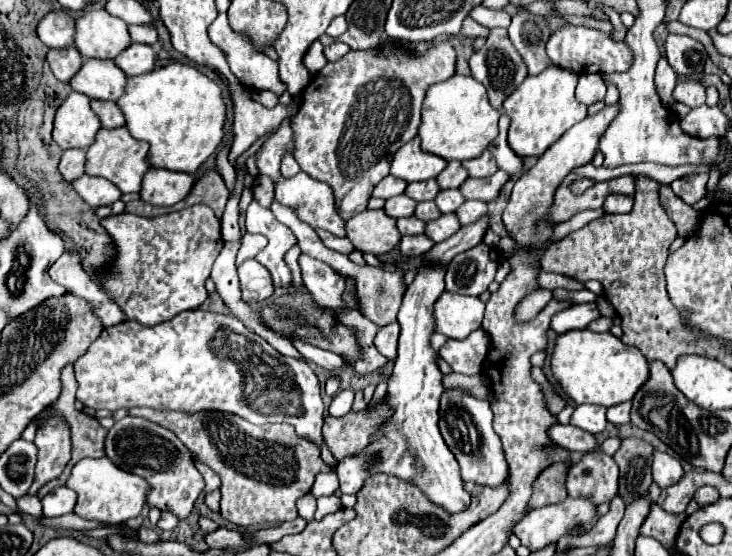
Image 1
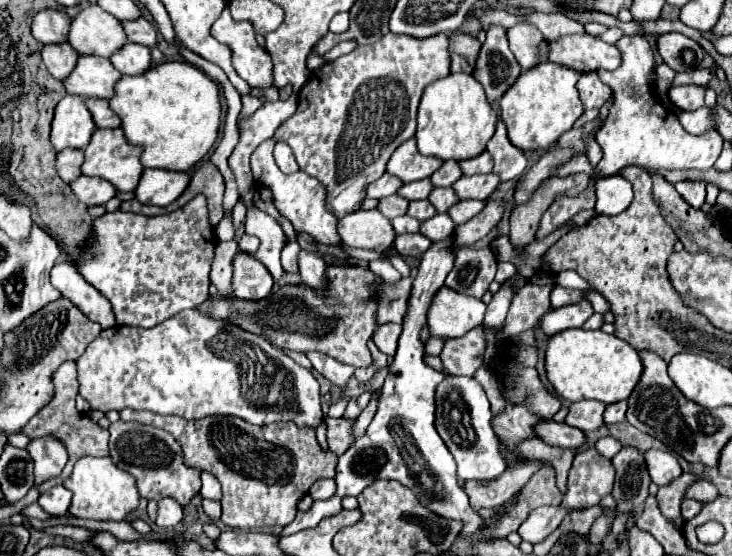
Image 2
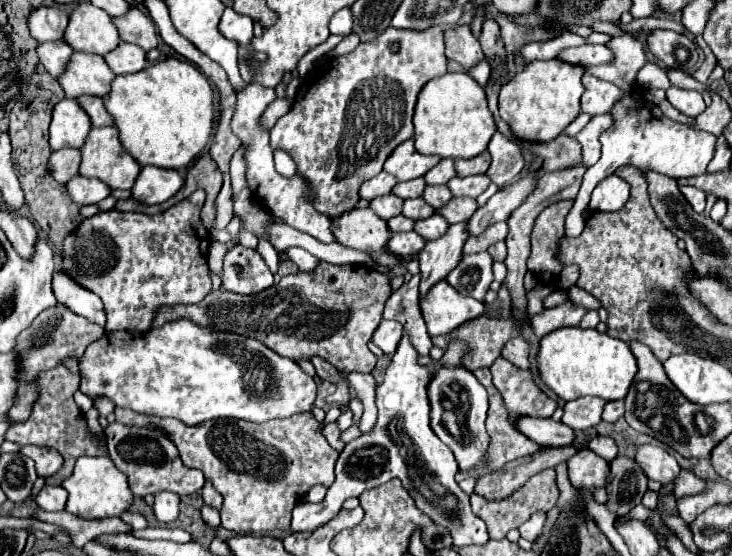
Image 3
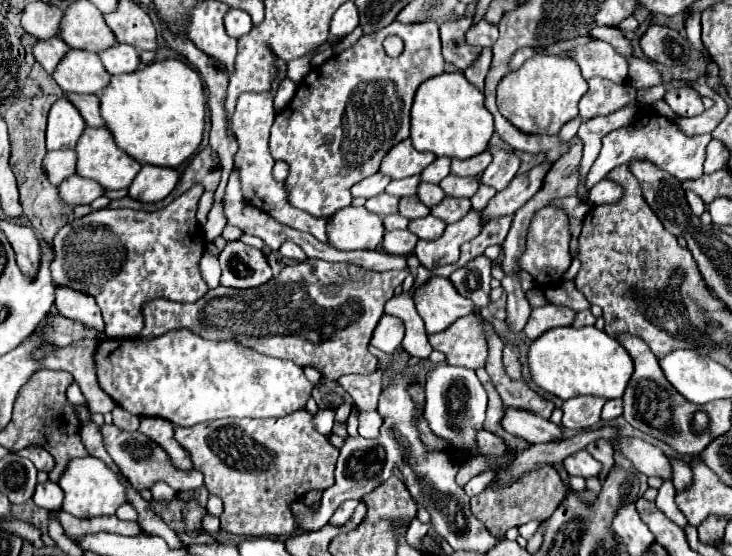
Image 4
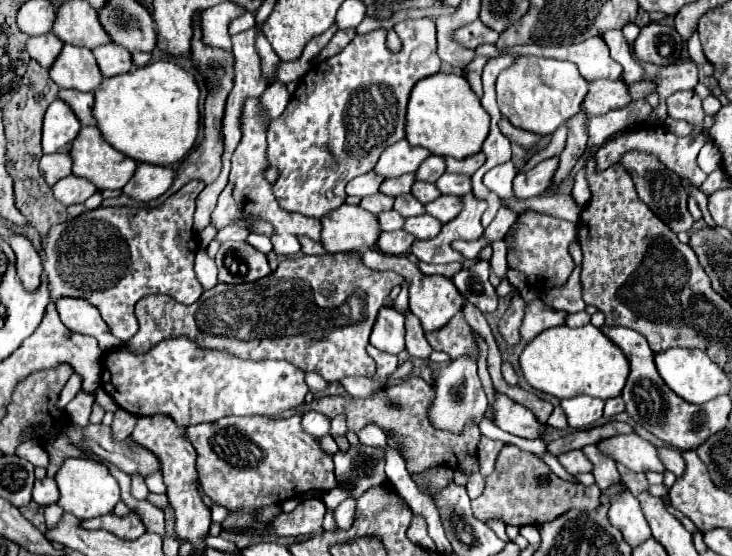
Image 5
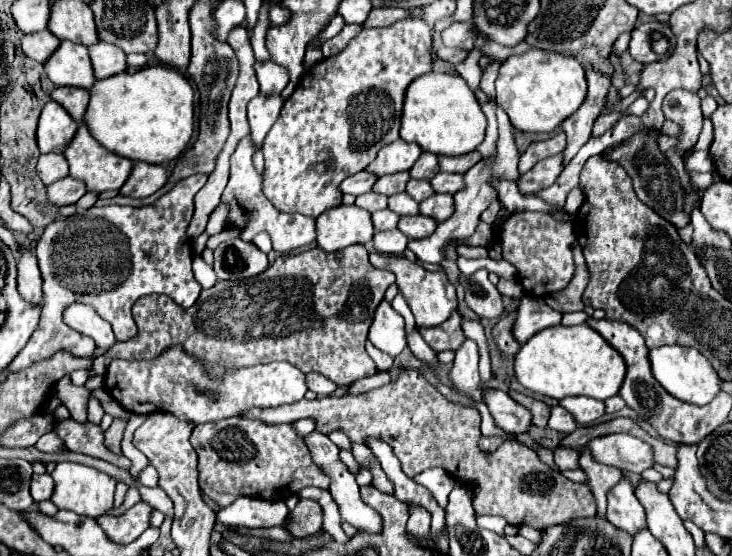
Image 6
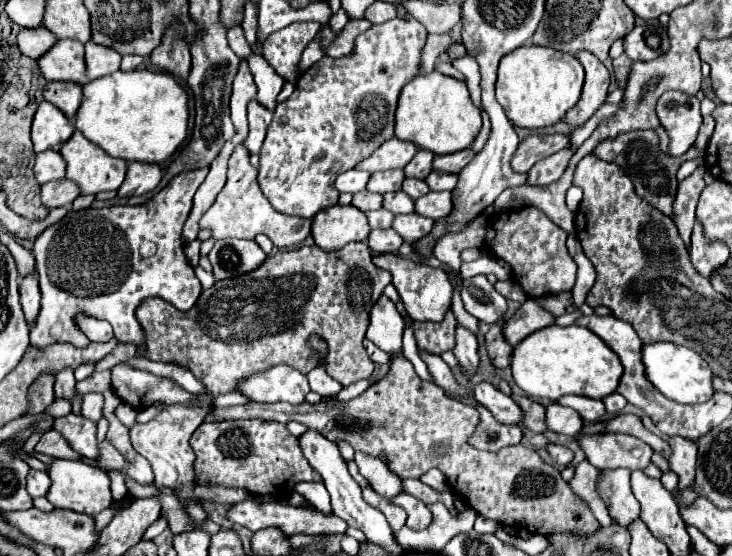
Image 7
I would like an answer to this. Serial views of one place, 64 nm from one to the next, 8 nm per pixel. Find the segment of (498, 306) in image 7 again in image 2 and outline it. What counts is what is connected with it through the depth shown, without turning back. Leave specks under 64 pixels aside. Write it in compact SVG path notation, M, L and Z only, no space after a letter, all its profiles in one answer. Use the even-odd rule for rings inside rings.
M490 246L486 248L462 248L456 252L454 268L446 278L446 286L468 294L474 298L482 298L494 280L498 260Z

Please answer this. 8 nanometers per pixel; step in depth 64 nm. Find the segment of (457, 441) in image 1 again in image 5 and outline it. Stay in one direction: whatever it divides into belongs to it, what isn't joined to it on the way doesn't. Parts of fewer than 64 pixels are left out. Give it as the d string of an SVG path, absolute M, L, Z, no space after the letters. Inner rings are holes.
M464 356L464 358L458 358L454 362L446 364L446 366L436 368L432 372L432 390L434 390L434 400L428 408L428 418L430 418L430 424L434 424L434 428L460 434L468 422L480 424L480 420L484 418L488 400L482 390L480 378L476 374L474 360Z

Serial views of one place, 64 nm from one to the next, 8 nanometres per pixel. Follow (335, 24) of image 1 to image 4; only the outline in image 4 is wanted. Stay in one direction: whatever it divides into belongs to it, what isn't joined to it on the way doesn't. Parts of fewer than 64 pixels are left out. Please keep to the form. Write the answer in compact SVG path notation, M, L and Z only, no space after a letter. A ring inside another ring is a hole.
M346 2L342 4L336 14L332 16L332 22L330 22L330 36L334 38L342 38L342 36L348 36L354 28L358 26L358 10L354 6L354 2Z

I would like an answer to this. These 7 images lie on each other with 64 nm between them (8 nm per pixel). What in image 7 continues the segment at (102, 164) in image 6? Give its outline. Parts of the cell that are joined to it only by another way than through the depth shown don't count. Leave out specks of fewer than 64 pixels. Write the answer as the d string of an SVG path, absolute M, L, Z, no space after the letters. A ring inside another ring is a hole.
M80 130L62 146L68 170L66 178L76 180L82 194L98 194L104 190L118 190L124 182L128 162L108 156L100 146L92 144Z

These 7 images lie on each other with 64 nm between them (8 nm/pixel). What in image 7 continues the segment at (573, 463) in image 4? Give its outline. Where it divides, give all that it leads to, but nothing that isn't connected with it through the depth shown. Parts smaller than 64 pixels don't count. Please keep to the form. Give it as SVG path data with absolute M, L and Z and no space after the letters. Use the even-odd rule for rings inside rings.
M550 444L548 446L548 454L552 456L552 460L558 464L558 466L568 466L574 458L574 452L568 450L566 446L558 446L558 444Z

